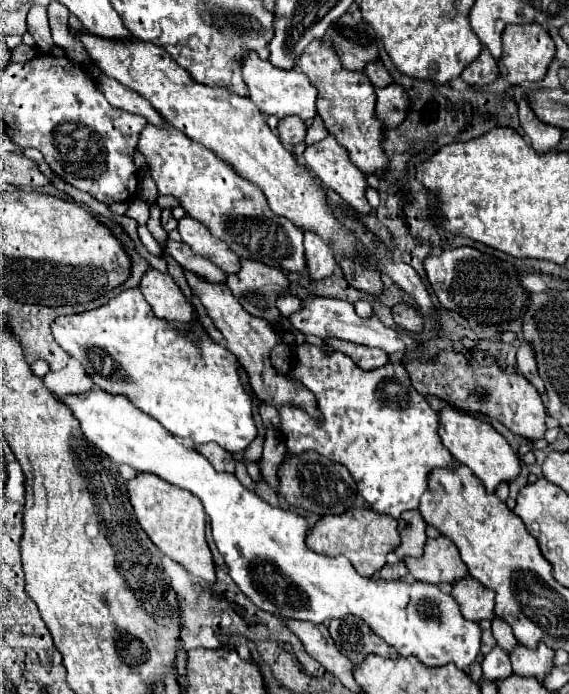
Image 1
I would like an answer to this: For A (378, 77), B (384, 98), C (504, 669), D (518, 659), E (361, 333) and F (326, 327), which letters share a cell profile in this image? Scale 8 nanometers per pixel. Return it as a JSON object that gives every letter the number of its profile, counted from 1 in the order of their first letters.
{"A":1,"B":2,"C":3,"D":4,"E":5,"F":5}

